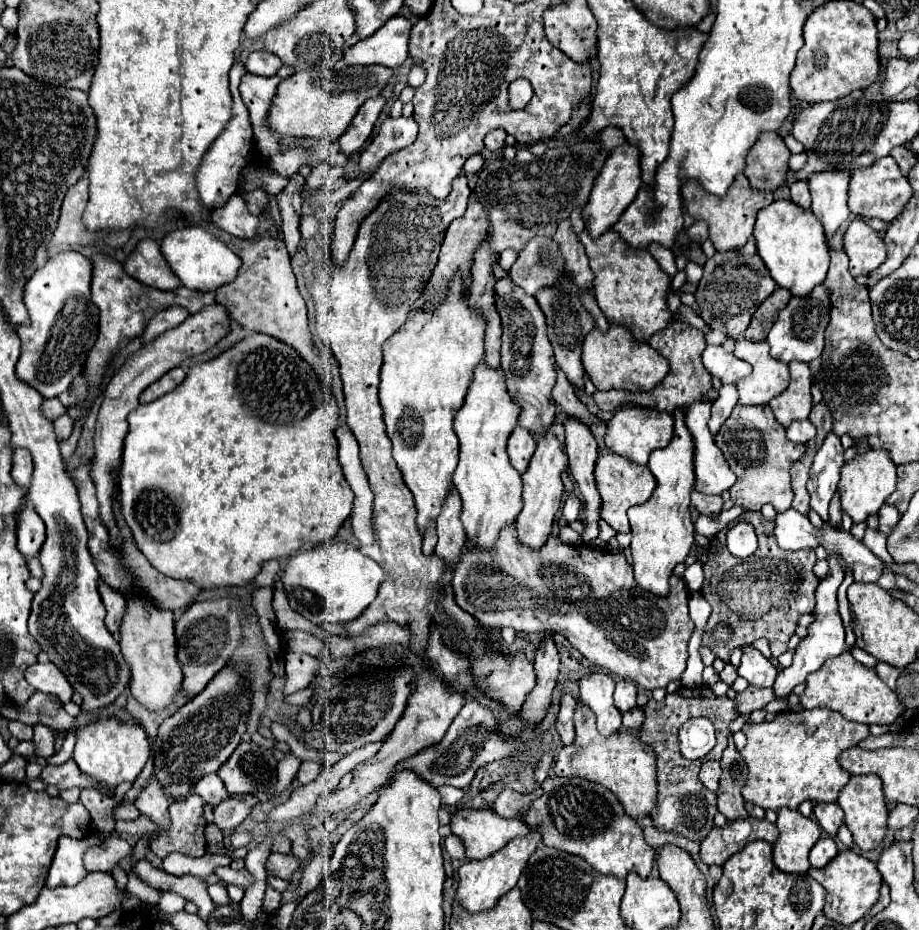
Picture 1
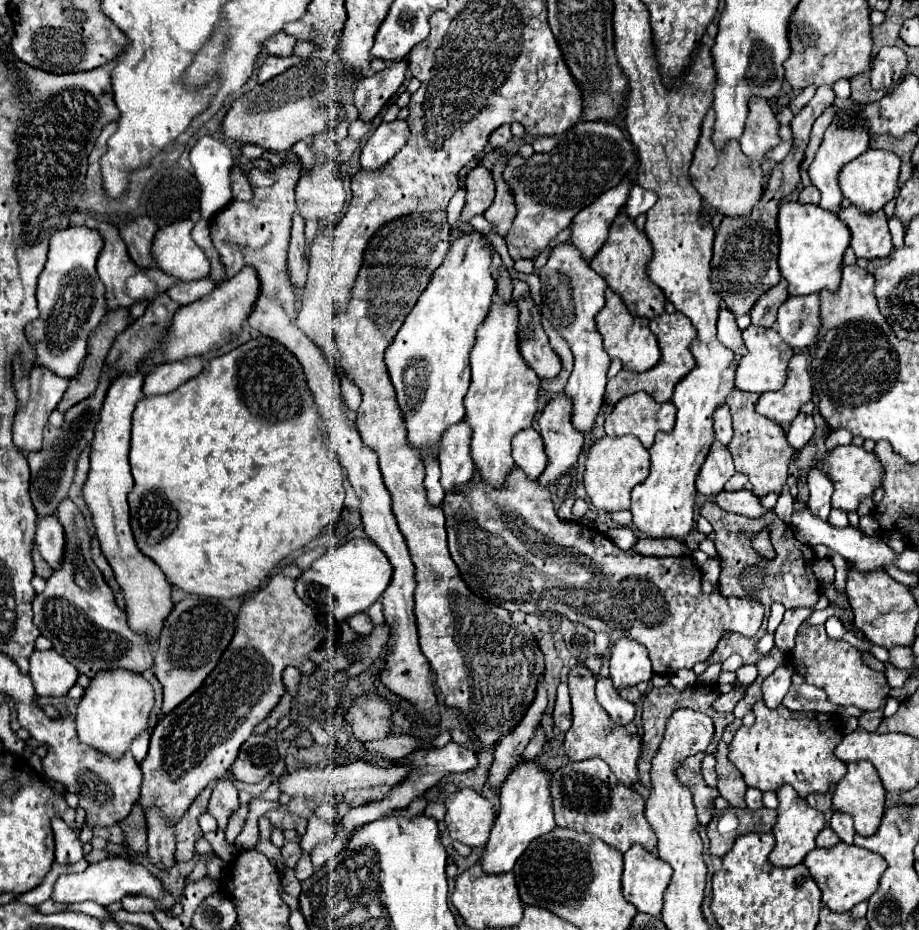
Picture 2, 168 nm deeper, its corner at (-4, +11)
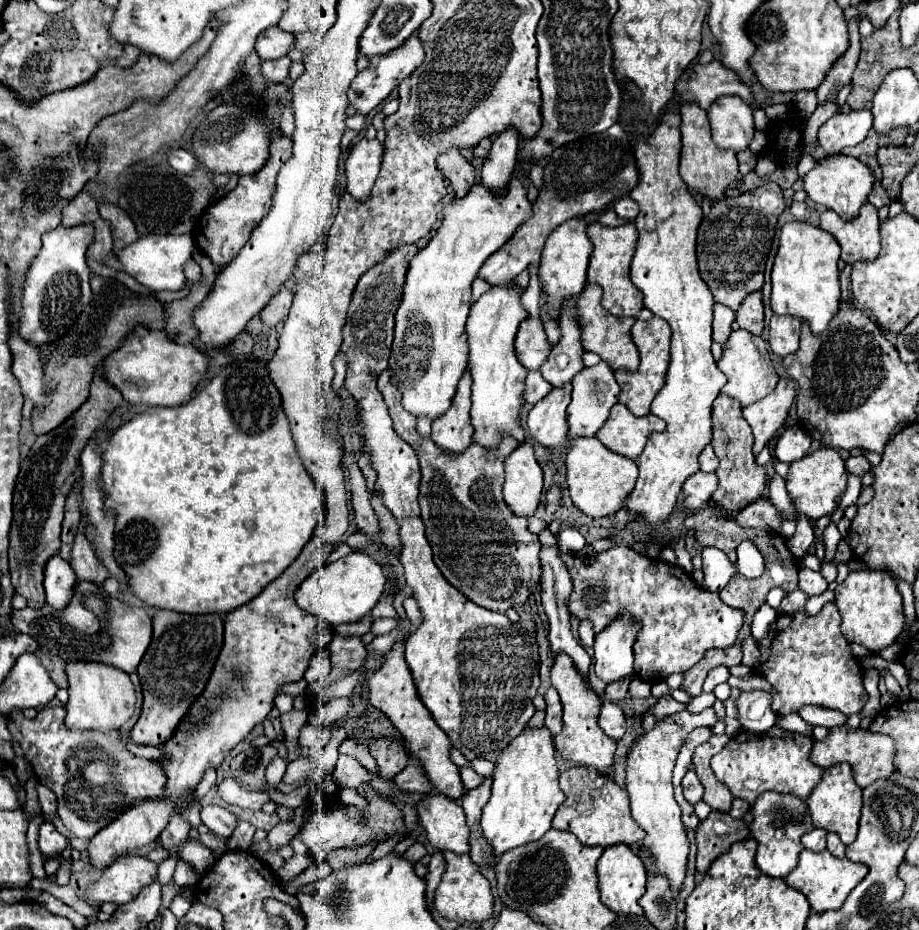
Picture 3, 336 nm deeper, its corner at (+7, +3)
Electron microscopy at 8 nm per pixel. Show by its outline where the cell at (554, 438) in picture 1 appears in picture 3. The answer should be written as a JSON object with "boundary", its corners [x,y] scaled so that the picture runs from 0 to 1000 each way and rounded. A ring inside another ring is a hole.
{"boundary":[[[621,413],[602,417],[587,430],[576,447],[573,460],[578,471],[589,475],[595,484],[608,482],[617,475],[617,437],[621,432]]]}

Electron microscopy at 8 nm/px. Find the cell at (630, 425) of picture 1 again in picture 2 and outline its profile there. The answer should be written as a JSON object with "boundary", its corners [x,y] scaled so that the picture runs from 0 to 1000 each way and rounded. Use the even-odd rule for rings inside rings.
{"boundary":[[[692,422],[677,428],[659,447],[662,469],[692,469],[701,482],[707,482],[714,465],[729,465],[733,460],[736,437],[731,432],[716,434],[703,422]]]}

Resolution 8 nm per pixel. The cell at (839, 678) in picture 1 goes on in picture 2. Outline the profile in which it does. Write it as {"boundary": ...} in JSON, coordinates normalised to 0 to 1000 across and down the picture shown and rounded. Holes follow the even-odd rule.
{"boundary":[[[881,673],[866,684],[866,695],[857,703],[857,710],[875,710],[877,714],[877,733],[894,740],[901,746],[901,753],[912,759],[931,759],[936,763],[960,763],[968,751],[971,738],[964,731],[962,723],[949,720],[938,714],[934,699],[916,688],[905,688],[897,673]]]}

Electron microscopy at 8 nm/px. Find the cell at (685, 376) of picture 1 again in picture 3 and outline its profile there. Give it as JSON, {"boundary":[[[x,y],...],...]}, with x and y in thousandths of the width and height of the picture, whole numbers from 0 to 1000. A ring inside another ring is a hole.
{"boundary":[[[708,342],[708,344],[693,344],[689,351],[687,351],[687,363],[695,376],[695,383],[697,383],[697,391],[691,400],[687,398],[671,398],[669,400],[669,406],[671,411],[676,413],[676,426],[674,426],[674,432],[680,434],[687,445],[691,447],[702,447],[706,445],[706,437],[713,428],[713,424],[721,417],[721,404],[726,400],[726,394],[728,394],[728,370],[730,370],[730,353],[724,344],[719,342]]]}

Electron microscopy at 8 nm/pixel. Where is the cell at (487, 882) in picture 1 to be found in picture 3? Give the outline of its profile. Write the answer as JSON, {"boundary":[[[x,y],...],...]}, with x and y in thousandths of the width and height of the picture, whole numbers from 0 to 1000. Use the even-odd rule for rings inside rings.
{"boundary":[[[573,781],[539,817],[534,860],[526,869],[523,880],[526,897],[536,908],[541,920],[558,914],[560,910],[582,905],[600,890],[600,882],[613,860],[615,854],[608,847],[608,824],[604,817],[602,789],[593,781]]]}

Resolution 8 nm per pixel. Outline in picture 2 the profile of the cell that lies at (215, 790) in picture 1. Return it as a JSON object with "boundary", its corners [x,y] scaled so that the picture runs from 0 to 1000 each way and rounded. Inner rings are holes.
{"boundary":[[[242,834],[239,839],[235,839],[233,847],[231,847],[231,858],[226,865],[226,873],[237,882],[239,890],[246,890],[246,882],[248,882],[248,873],[255,873],[261,867],[259,862],[259,849],[252,843],[252,839],[248,834]]]}

